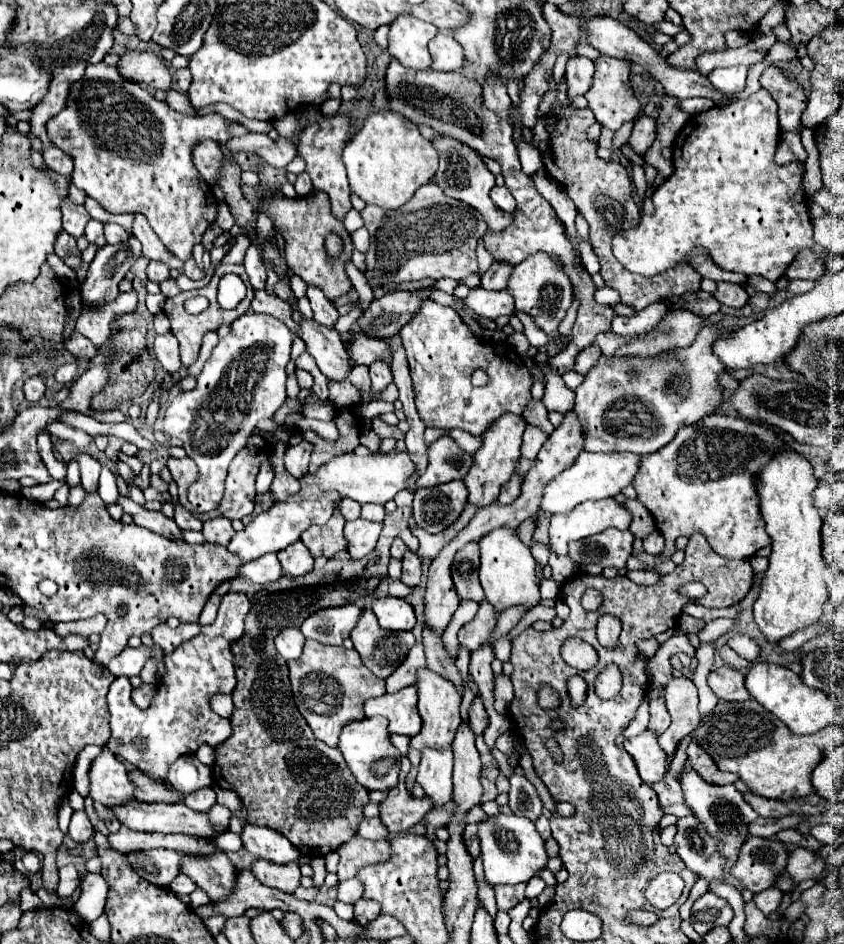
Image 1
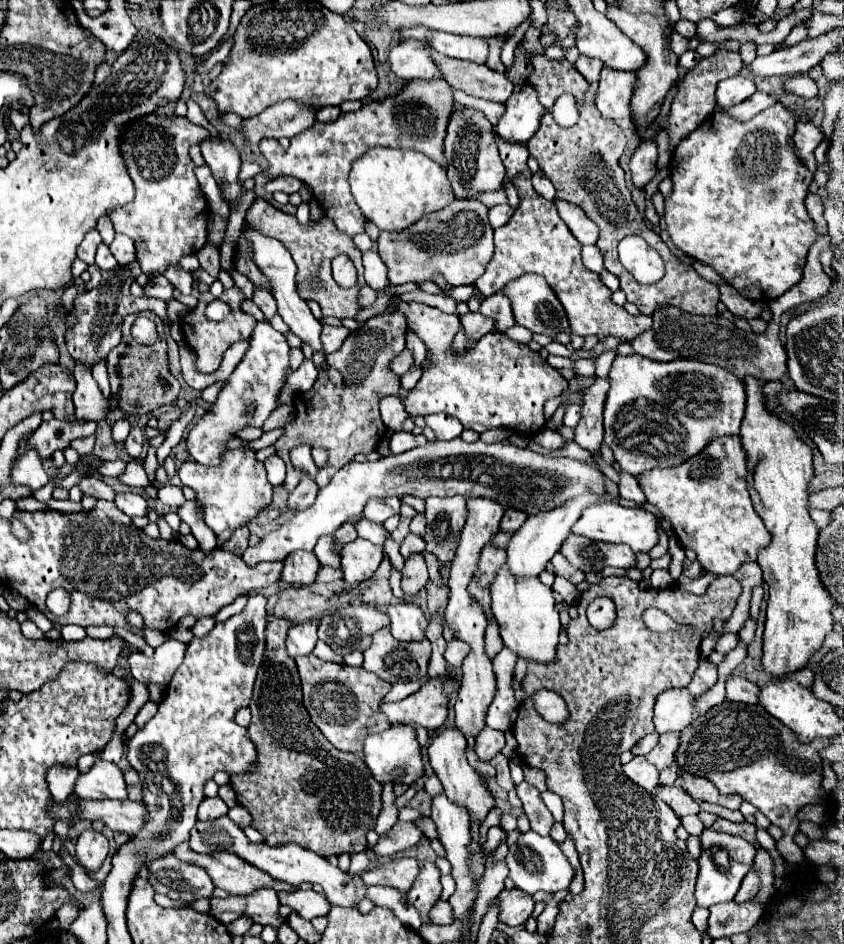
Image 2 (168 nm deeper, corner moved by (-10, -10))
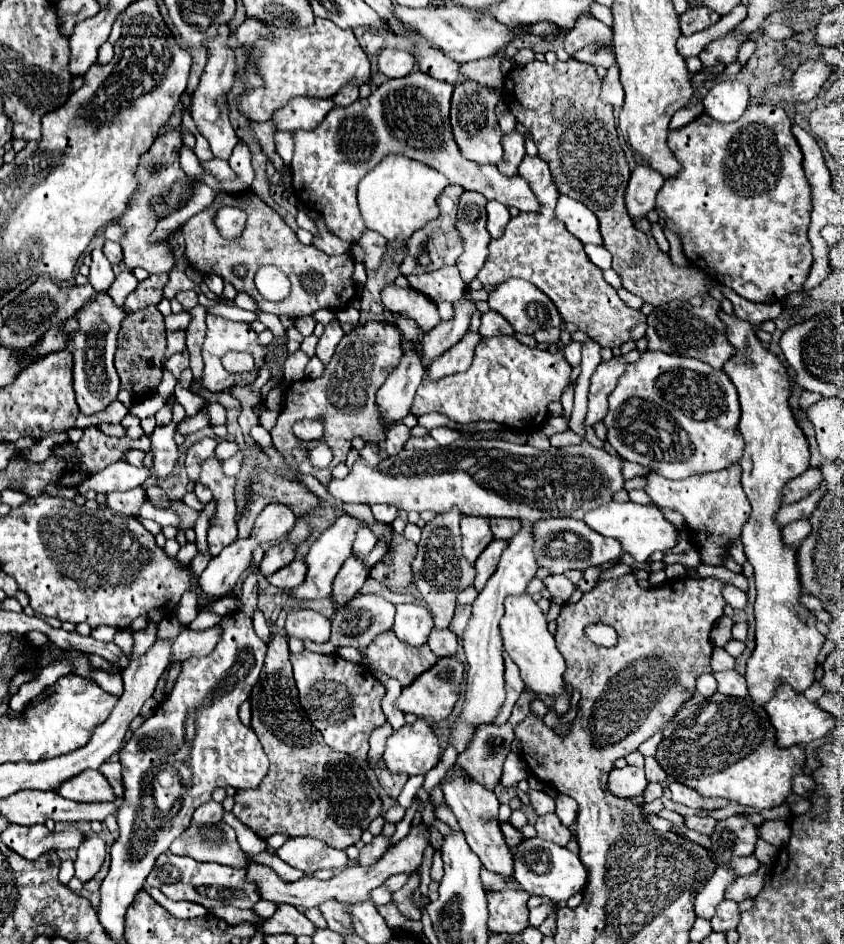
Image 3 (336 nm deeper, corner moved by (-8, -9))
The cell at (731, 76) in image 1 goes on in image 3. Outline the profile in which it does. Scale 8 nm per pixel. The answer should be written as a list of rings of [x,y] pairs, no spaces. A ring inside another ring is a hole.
[[[721,80],[703,98],[705,114],[719,122],[735,122],[749,106],[749,88],[741,80]]]

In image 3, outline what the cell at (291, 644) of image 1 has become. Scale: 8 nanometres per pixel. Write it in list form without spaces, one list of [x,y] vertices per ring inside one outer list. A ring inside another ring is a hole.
[[[297,610],[287,616],[285,622],[287,636],[311,642],[327,642],[331,634],[331,622],[313,610]]]

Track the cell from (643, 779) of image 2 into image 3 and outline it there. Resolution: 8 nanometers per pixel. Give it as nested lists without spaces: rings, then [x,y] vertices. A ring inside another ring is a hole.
[[[625,766],[621,770],[613,770],[609,774],[609,790],[621,798],[635,798],[641,796],[643,790],[647,786],[647,778],[645,778],[645,770],[643,768],[633,768],[633,766]]]

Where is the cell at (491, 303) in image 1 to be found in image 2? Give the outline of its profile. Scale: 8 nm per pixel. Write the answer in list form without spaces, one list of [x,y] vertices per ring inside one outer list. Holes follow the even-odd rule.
[[[467,313],[461,317],[461,327],[467,335],[467,351],[477,345],[477,341],[493,331],[493,319],[483,317],[481,313]]]

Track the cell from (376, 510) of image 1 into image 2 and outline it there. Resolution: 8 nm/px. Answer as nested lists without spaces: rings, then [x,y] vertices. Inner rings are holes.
[[[365,517],[355,521],[355,531],[357,531],[359,537],[363,537],[363,539],[375,543],[375,545],[383,545],[383,541],[385,541],[385,533],[387,533],[383,525],[373,523],[373,521],[365,519]]]

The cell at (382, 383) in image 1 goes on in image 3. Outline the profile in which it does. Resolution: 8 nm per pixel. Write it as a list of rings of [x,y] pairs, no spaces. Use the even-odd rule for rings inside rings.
[[[393,422],[387,432],[385,432],[385,448],[389,452],[389,456],[395,456],[403,450],[405,440],[409,438],[409,428],[403,422]]]

